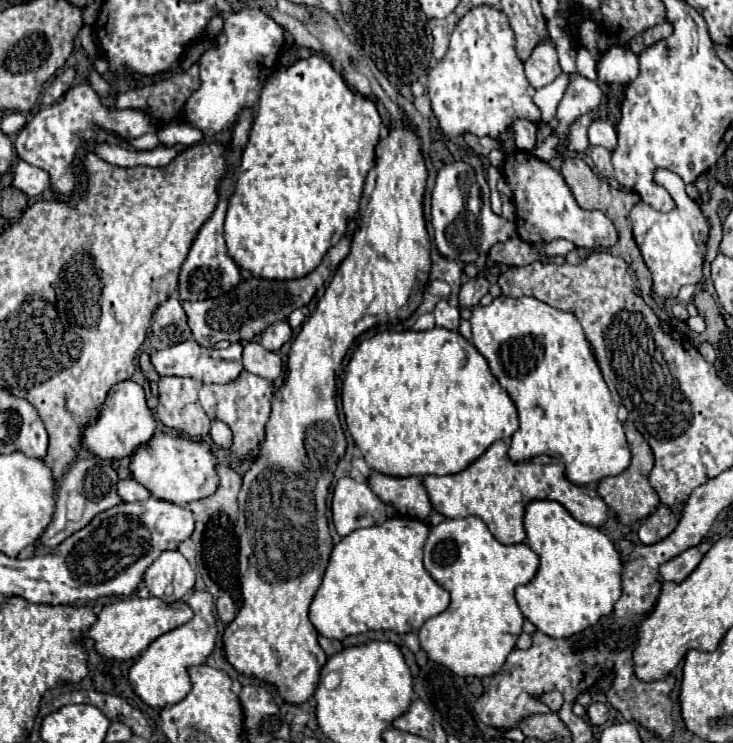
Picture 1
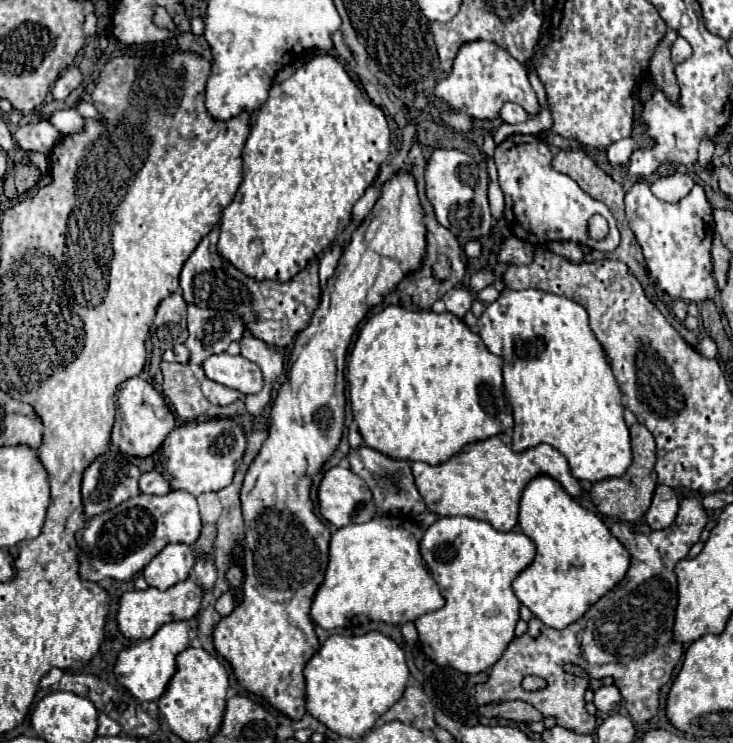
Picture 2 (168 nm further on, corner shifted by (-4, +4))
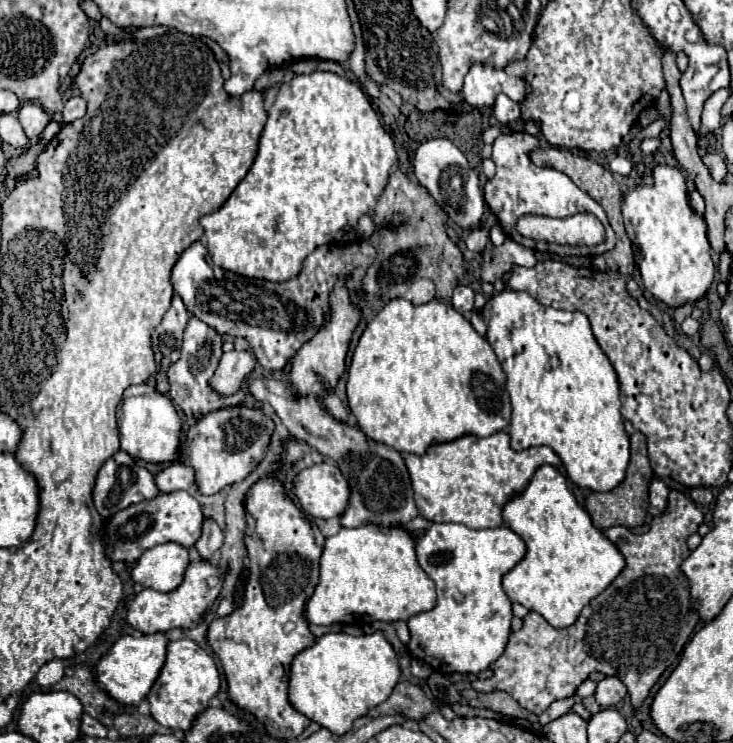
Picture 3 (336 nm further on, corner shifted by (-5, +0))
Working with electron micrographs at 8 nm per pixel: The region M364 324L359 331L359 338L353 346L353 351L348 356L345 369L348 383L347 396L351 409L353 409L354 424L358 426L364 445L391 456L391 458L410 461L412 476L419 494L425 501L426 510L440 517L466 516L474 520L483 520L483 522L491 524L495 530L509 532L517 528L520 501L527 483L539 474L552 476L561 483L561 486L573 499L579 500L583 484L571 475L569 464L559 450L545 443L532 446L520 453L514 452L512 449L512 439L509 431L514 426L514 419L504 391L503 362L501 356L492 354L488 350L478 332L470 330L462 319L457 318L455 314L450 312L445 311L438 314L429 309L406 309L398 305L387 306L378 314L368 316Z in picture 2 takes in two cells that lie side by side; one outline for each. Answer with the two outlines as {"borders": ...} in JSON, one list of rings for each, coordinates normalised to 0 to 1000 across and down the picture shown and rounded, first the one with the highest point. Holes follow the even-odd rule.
{"borders":[[[[532,410],[523,415],[516,423],[502,425],[497,436],[490,445],[490,455],[482,466],[482,472],[475,479],[471,497],[475,515],[475,540],[477,540],[479,550],[482,550],[483,571],[488,573],[497,599],[533,614],[533,616],[551,618],[559,620],[559,623],[573,620],[596,626],[615,616],[641,595],[662,592],[670,590],[670,587],[678,587],[681,583],[694,581],[698,577],[701,564],[688,526],[683,479],[671,476],[658,460],[653,448],[641,444],[637,436],[630,429],[623,428],[621,423],[608,419],[598,423],[585,416],[554,416],[550,412]]],[[[694,581],[662,592],[641,595],[602,624],[559,623],[568,657],[581,678],[581,686],[600,696],[636,694],[659,700],[675,713],[694,716],[705,711],[711,669],[719,650],[735,638],[753,641],[780,668],[790,673],[794,649],[779,639],[771,614],[750,598],[726,600],[715,608],[701,608]]]]}

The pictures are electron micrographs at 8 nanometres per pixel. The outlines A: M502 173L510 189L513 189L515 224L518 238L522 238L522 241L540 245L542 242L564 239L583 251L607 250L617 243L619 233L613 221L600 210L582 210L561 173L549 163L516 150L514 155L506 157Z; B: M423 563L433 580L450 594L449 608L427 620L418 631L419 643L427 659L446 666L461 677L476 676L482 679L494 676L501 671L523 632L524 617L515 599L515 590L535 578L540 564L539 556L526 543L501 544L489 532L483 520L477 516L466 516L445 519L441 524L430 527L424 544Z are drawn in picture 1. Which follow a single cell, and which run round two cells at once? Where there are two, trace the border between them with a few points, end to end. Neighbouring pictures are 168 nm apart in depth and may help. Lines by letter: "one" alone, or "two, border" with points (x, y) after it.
A: one
B: one

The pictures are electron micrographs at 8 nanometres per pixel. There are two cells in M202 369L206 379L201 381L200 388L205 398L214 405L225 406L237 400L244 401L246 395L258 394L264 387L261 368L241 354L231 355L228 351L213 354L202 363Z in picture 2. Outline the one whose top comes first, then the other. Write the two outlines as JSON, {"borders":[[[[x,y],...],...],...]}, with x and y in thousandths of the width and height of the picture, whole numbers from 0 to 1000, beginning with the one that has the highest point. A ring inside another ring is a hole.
{"borders":[[[[302,474],[288,478],[276,489],[281,510],[326,525],[330,530],[352,530],[360,521],[360,506],[351,490],[329,476]]],[[[277,510],[273,522],[280,536],[292,545],[307,546],[323,538],[333,540],[336,536],[336,530],[330,530],[326,525],[310,522],[288,510]]]]}

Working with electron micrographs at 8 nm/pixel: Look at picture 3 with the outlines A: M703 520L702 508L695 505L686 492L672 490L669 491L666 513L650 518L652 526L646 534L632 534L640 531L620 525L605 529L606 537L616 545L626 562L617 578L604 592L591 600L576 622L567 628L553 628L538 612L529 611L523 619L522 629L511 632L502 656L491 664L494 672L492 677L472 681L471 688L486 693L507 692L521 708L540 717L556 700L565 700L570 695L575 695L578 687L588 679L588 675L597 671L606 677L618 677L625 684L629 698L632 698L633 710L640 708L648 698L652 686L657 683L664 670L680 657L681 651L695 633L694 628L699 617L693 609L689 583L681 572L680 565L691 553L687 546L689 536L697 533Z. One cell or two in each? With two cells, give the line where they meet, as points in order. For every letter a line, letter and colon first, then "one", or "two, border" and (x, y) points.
A: one

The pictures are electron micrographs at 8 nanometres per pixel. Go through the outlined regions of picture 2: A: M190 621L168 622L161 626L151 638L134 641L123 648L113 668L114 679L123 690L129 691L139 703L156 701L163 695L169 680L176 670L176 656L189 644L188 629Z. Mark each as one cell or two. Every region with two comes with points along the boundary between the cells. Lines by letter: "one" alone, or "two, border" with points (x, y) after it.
A: one

